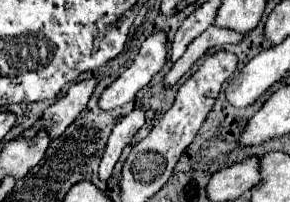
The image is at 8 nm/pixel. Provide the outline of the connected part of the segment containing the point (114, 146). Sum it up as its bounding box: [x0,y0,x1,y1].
[100,107,146,179]

